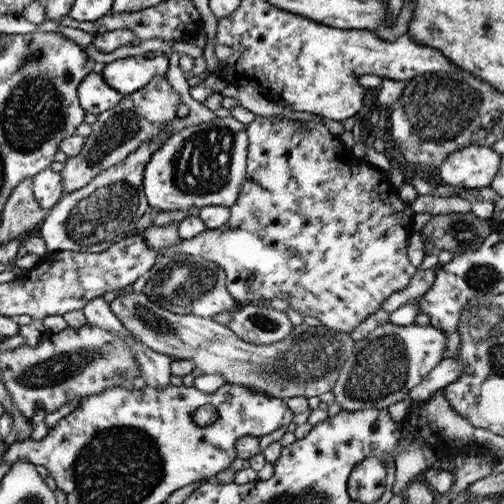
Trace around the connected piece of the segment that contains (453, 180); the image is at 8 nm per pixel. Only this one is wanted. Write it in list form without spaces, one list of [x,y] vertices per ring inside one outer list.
[[[471,145],[452,152],[438,166],[446,185],[462,189],[489,186],[500,165],[500,154],[491,147]]]

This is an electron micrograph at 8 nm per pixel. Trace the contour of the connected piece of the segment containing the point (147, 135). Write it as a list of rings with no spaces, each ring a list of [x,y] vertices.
[[[163,76],[151,77],[151,80],[140,89],[123,95],[115,106],[96,115],[91,124],[91,133],[84,138],[83,147],[77,156],[67,157],[59,172],[62,189],[73,193],[85,186],[95,175],[106,168],[121,162],[141,143],[149,141],[155,134],[163,131],[176,117],[175,107],[181,102],[179,94]]]

